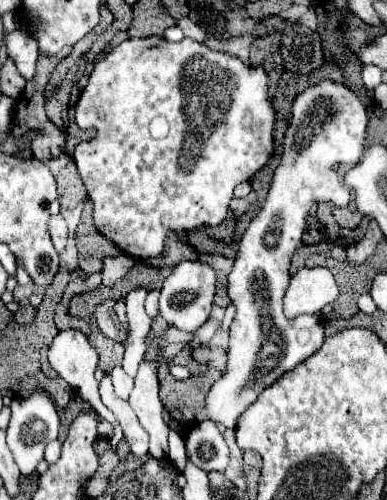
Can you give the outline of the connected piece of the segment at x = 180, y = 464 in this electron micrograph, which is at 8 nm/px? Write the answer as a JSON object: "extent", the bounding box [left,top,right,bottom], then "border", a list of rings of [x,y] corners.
{"extent":[170,432,186,472],"border":[[[170,432],[170,460],[178,468],[178,472],[184,472],[186,468],[186,450],[184,450],[184,440],[178,432]]]}

